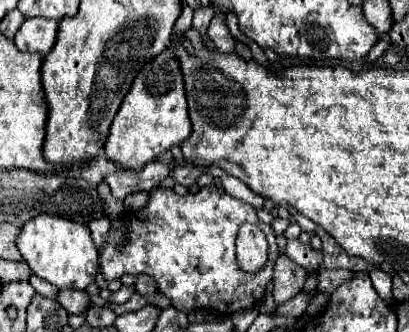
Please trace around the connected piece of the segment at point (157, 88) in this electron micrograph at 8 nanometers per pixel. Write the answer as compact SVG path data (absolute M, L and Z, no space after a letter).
M172 49L162 51L152 61L148 61L140 75L136 75L120 111L116 113L110 135L104 143L106 157L124 169L142 169L146 163L154 161L160 153L170 151L172 145L180 145L192 133L188 119L188 103L184 91L184 79L178 59Z

